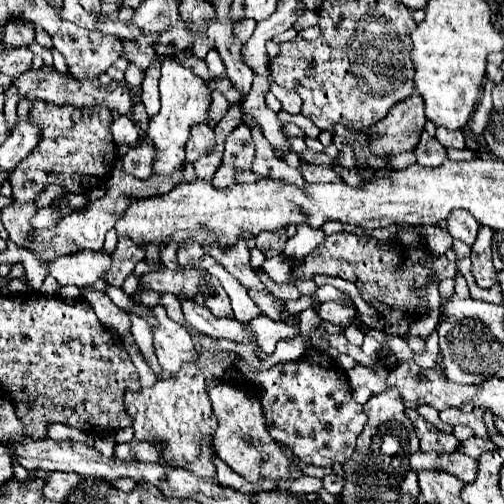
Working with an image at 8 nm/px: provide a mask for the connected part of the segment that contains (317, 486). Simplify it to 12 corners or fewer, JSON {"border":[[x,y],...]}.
{"border":[[302,475],[292,481],[292,493],[316,493],[322,479]]}

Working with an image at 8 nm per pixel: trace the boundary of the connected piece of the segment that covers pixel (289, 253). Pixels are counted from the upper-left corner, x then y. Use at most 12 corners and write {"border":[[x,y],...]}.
{"border":[[298,223],[286,243],[290,259],[302,259],[316,249],[326,233],[308,223]]}

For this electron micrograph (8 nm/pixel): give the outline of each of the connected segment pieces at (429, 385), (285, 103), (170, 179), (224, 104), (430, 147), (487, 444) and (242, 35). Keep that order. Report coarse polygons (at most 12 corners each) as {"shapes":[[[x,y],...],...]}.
{"shapes":[[[412,361],[390,371],[404,405],[436,411],[460,407],[479,385],[444,379],[440,361],[420,369]],[[272,83],[270,91],[280,99],[282,111],[300,113],[302,99]],[[114,169],[102,199],[36,229],[28,249],[42,261],[98,251],[128,195],[172,191],[182,175],[148,179]],[[218,90],[211,96],[210,119],[214,128],[230,104]],[[426,131],[414,149],[418,163],[440,167],[448,149]],[[472,437],[462,441],[460,451],[478,459],[494,451],[492,441]],[[253,19],[234,25],[234,35],[248,42],[256,27]]]}

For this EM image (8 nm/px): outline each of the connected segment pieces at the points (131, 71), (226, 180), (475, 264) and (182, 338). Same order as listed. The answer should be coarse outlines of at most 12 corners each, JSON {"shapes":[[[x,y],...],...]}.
{"shapes":[[[136,65],[126,69],[126,81],[136,93],[140,93],[144,69]],[[238,125],[226,137],[224,159],[214,173],[216,189],[236,185],[252,169],[256,147],[250,129]],[[481,226],[472,245],[472,271],[478,287],[496,283],[492,262],[494,231]],[[162,305],[148,307],[154,353],[168,373],[198,361],[190,333]]]}

